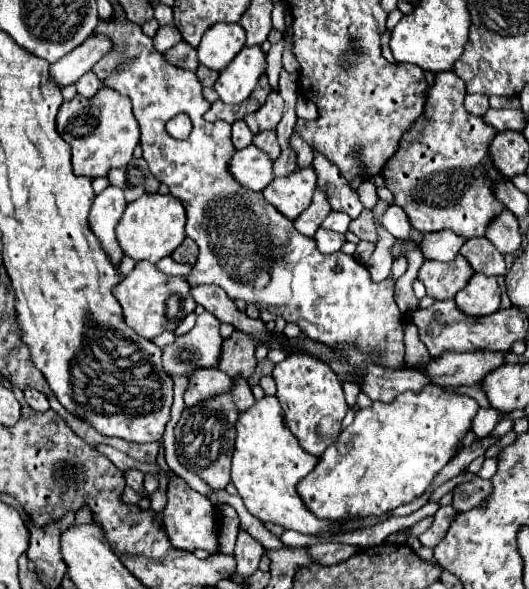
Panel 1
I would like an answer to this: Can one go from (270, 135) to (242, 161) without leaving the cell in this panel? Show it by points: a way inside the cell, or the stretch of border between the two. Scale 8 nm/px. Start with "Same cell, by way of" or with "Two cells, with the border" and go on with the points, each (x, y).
Two cells, with the border (252, 143), (255, 144), (257, 148), (263, 150), (263, 152), (266, 152), (268, 154), (268, 157), (271, 157), (271, 160), (274, 161)

